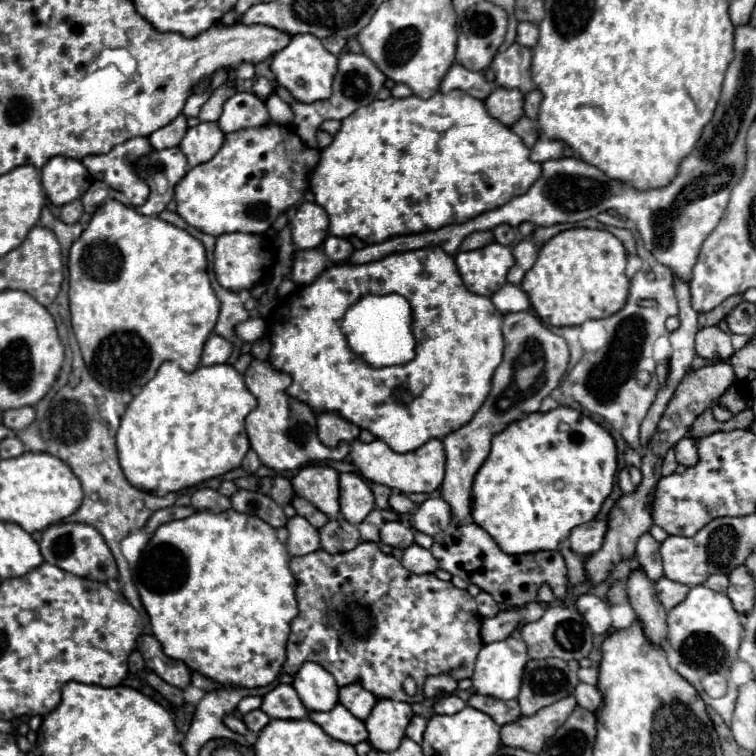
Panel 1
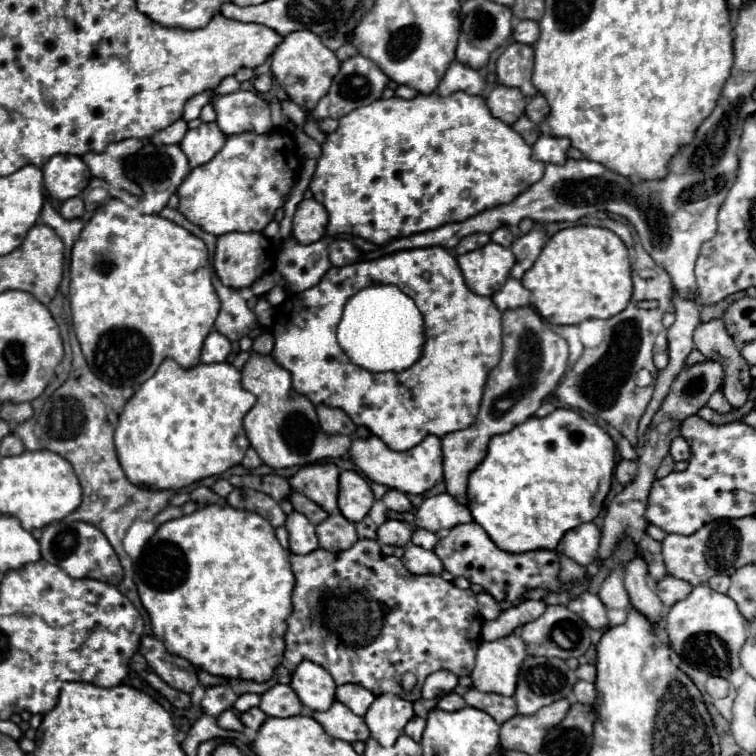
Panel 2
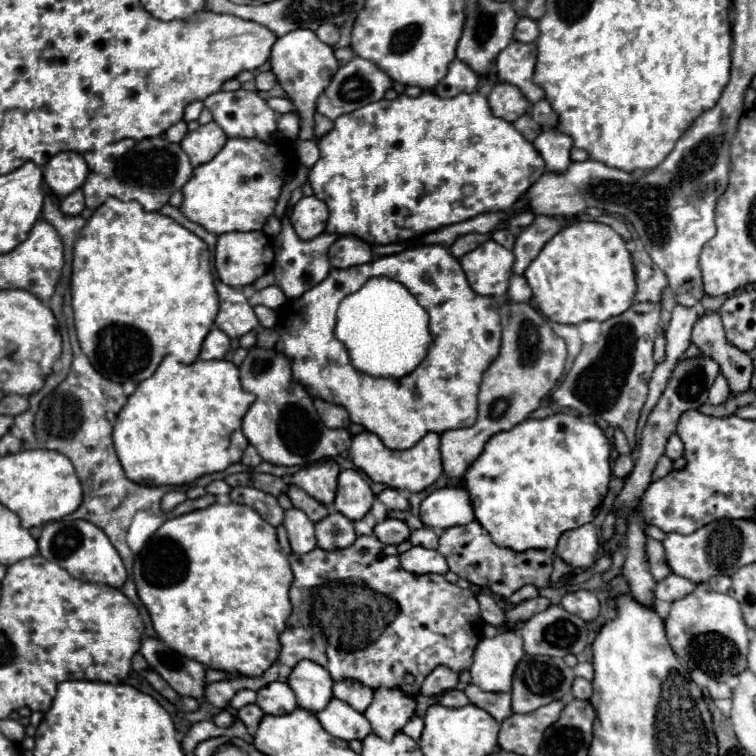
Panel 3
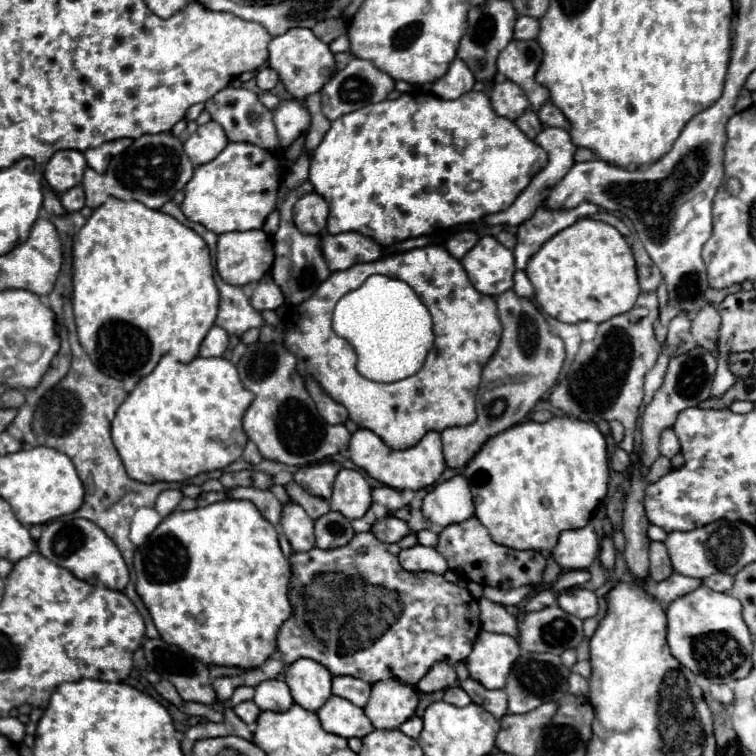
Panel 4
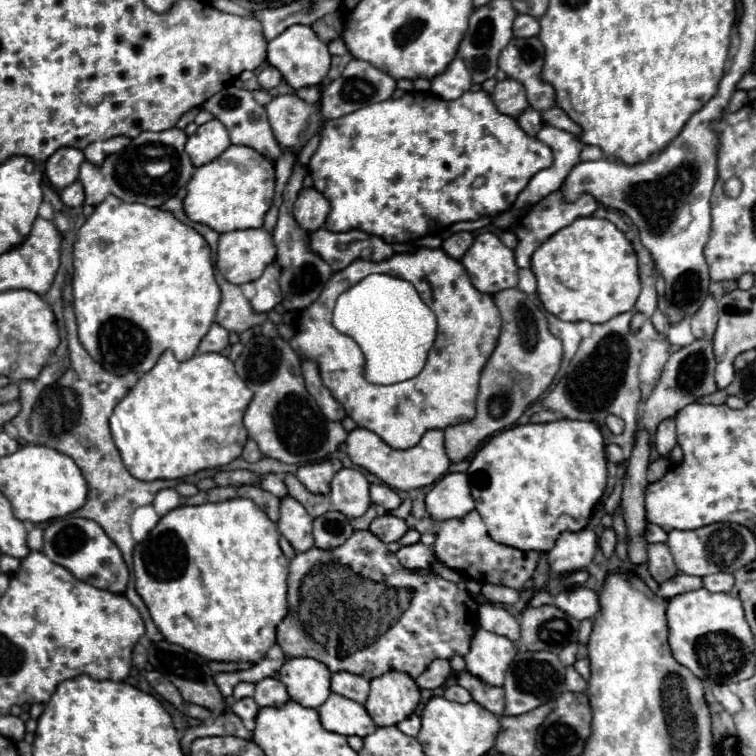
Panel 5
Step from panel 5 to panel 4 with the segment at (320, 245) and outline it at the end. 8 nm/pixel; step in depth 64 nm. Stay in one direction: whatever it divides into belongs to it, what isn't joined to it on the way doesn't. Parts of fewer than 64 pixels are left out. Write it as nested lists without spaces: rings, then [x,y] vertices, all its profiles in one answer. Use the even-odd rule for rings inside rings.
[[[344,232],[336,236],[322,234],[320,246],[332,272],[348,270],[358,262],[374,262],[382,256],[382,246],[358,232]]]

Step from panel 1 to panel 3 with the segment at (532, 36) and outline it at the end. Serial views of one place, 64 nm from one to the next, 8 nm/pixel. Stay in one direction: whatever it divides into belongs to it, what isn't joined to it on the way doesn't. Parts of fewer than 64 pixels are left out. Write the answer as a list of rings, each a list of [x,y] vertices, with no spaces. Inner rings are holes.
[[[520,18],[516,24],[516,32],[514,32],[514,40],[518,42],[536,42],[540,30],[538,30],[538,22],[532,18]]]

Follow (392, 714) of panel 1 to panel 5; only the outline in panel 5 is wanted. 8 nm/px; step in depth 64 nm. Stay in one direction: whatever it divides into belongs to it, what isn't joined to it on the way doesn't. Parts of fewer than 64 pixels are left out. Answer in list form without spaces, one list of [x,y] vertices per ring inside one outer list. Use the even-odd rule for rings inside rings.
[[[388,672],[370,682],[370,696],[364,704],[376,726],[396,726],[412,716],[420,702],[420,688],[408,674]]]

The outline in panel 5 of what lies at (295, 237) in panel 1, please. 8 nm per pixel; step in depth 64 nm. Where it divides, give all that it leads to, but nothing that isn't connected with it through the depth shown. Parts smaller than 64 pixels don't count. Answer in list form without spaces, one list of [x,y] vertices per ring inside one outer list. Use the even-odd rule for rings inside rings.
[[[314,188],[302,190],[294,202],[294,218],[298,226],[306,232],[316,232],[324,226],[330,212],[328,200]]]

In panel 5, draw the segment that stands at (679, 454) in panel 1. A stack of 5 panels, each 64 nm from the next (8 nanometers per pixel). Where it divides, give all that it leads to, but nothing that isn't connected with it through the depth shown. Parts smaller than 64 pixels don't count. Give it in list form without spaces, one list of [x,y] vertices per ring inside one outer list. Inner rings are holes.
[[[674,420],[662,422],[658,426],[658,432],[654,436],[654,446],[660,452],[660,456],[670,456],[672,448],[676,446],[676,428],[674,428]]]

